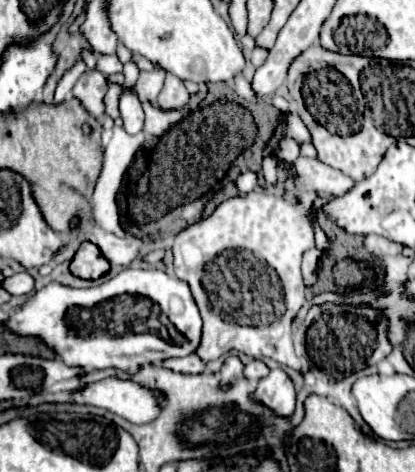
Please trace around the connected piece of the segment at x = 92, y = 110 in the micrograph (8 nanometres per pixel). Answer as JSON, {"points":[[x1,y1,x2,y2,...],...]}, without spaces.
{"points":[[86,71,72,89,72,95,84,105,92,117,104,117,106,105,104,95,108,91,108,81,100,71]]}

